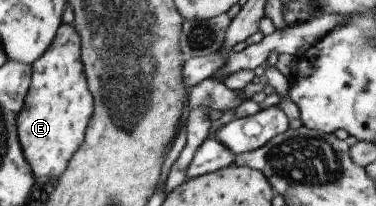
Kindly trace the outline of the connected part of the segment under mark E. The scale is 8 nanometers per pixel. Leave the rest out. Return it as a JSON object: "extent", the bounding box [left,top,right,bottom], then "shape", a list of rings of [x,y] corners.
{"extent":[16,21,92,187],"shape":[[[62,21],[56,29],[49,47],[30,66],[29,89],[16,117],[16,132],[19,145],[25,153],[24,157],[29,161],[29,167],[33,169],[32,174],[37,187],[39,183],[45,183],[47,179],[51,181],[52,185],[57,179],[57,175],[66,168],[71,155],[81,145],[86,125],[92,114],[92,95],[89,93],[83,73],[80,58],[80,37],[73,25]]]}

